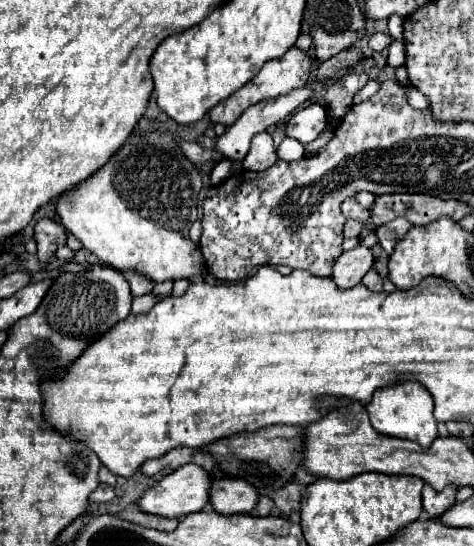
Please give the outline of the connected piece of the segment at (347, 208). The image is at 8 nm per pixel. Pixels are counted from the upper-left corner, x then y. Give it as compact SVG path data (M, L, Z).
M346 199L344 203L342 203L342 215L346 217L346 219L356 219L356 221L366 221L368 219L368 209L364 209L364 207L360 207L354 199Z

